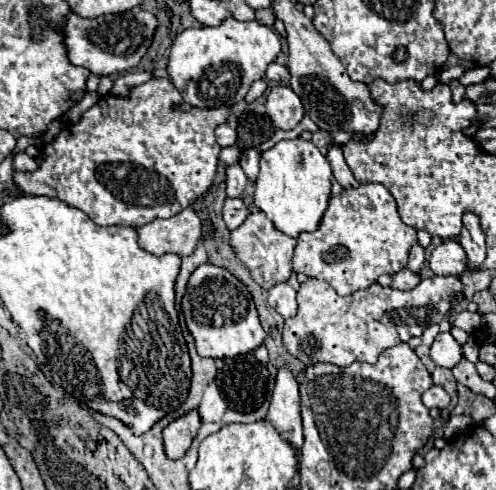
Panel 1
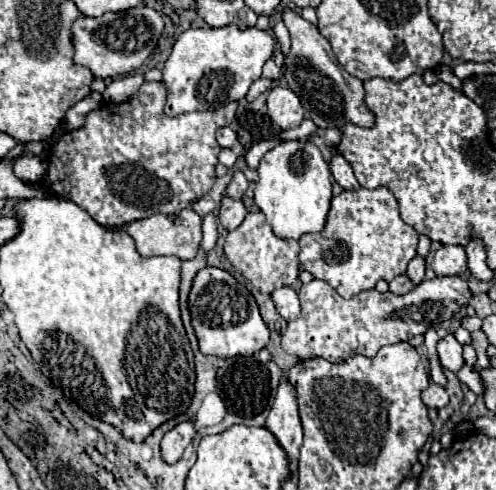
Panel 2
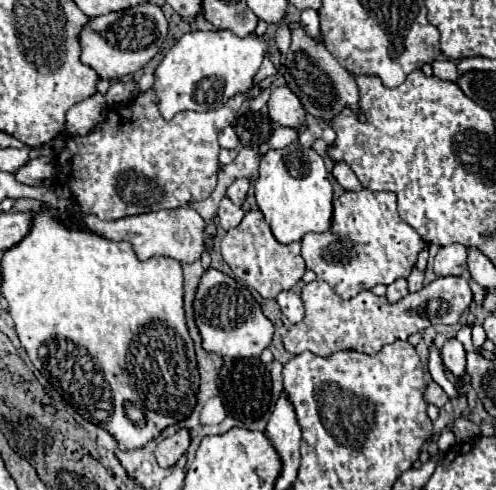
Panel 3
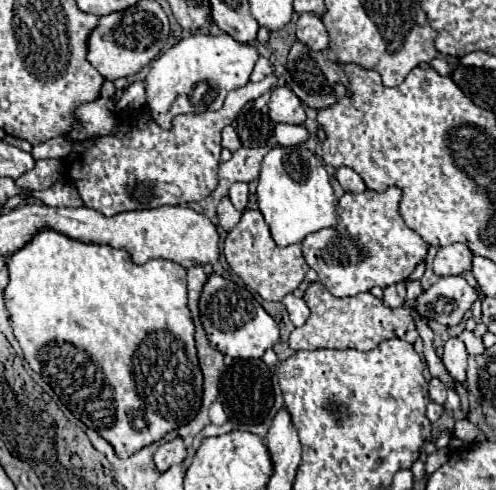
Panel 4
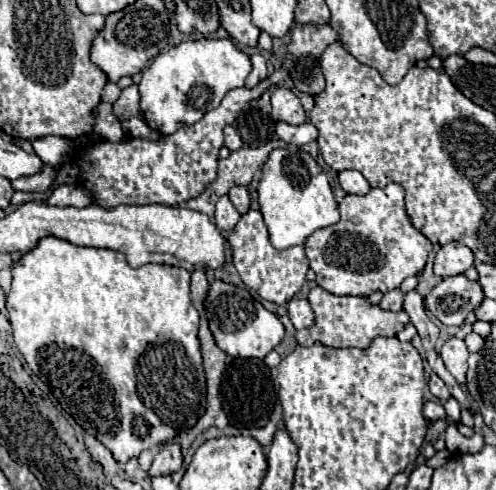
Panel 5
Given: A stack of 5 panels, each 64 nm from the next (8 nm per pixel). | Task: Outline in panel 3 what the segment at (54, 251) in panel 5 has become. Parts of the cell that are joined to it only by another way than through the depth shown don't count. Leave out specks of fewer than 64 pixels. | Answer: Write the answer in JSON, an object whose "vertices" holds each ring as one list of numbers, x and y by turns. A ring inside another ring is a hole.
{"vertices":[[42,204,42,208,34,214,30,234,20,244,16,244,8,252,4,252,4,258,2,258,2,278,4,278,2,296,8,302,8,312,14,320,14,328,16,328,16,334,20,338,20,344,24,346,34,368,52,384,52,388,58,390,58,394,72,408,76,408,76,412,82,418,86,418,88,422,110,432,122,450,144,448,150,440,160,436,160,432,164,428,188,418,196,406,200,376,198,376,198,366,196,366,196,356,194,356,194,342,192,342,188,326,186,326,182,266,178,260,172,260,172,258,150,258,146,262,140,262,136,258,136,254,132,252,132,246,128,242,110,242,110,240,104,240,102,236,96,236,92,232,74,230,74,228,66,226,60,220,60,216,62,216,60,210,50,208,48,204],[94,366,102,372,102,378,106,380,106,384,100,384,100,376,94,376]]}

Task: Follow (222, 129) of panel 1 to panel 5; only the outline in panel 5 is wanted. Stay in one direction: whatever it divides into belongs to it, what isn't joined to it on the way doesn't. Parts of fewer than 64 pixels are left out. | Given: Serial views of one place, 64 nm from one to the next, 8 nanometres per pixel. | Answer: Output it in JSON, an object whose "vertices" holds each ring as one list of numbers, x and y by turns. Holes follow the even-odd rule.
{"vertices":[[228,126,228,128,224,130,224,144,226,144,230,150,238,150,238,148,242,146,242,138,240,138,240,134,238,134,232,126]]}

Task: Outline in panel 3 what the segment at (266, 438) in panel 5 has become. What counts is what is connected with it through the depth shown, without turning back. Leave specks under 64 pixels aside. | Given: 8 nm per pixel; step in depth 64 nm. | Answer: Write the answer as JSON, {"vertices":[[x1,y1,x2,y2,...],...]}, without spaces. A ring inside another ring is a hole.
{"vertices":[[246,358,246,360,234,360,230,366,224,366,220,372,220,398,226,406,228,420,220,426,206,426,198,432,198,438,206,434,224,434,232,426,248,428,264,432,268,418,270,418,270,406,272,406,272,382,270,382,270,370,260,362,260,358]]}

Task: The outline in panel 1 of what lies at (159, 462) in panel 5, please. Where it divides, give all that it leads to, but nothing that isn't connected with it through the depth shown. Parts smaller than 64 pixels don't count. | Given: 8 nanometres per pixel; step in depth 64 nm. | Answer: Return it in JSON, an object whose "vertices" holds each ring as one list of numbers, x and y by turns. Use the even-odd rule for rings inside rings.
{"vertices":[[198,410,188,412,186,416,174,420,164,430,164,450,170,460,178,460,186,454,186,450,192,444,192,438,198,434,198,428,202,426,202,420,198,416]]}

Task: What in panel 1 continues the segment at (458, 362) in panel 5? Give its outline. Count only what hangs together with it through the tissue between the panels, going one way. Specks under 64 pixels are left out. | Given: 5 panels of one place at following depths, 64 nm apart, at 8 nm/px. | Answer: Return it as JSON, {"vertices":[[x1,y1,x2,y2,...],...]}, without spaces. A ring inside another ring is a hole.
{"vertices":[[442,332,434,340,434,344,430,348,430,356,436,366,454,368,462,358,462,346,452,338,450,332]]}

